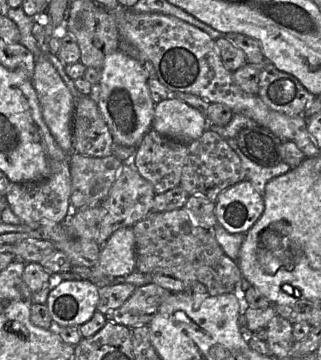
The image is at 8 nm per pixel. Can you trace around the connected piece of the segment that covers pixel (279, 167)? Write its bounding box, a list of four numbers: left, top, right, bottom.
[228,138,292,194]

